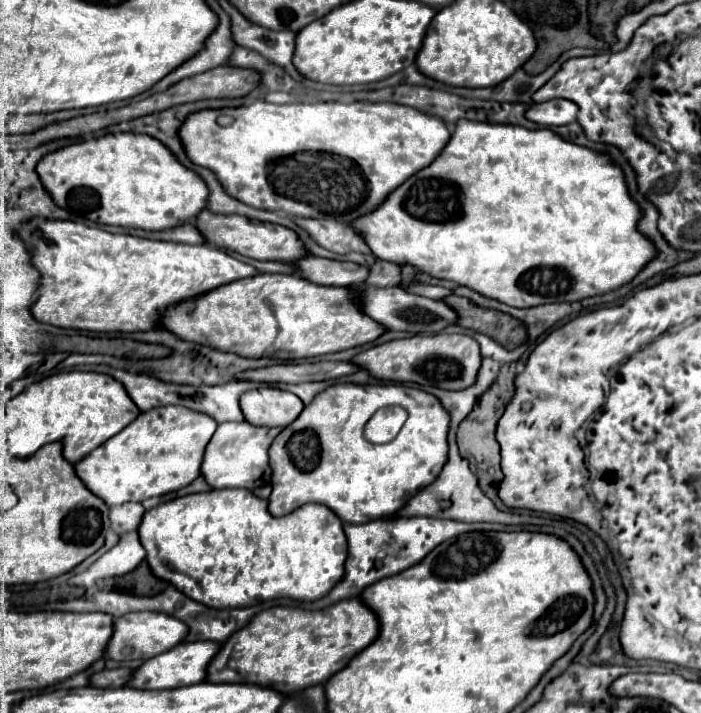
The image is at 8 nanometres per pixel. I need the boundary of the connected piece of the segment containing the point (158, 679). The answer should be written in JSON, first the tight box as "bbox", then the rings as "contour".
{"bbox":[128,640,220,690],"contour":[[[200,640],[200,642],[182,642],[174,646],[168,652],[162,652],[150,660],[146,660],[136,672],[134,678],[128,682],[132,688],[142,688],[142,690],[162,690],[162,688],[178,688],[178,686],[188,686],[188,684],[198,684],[206,680],[206,668],[220,650],[220,644],[212,644],[210,640]]]}

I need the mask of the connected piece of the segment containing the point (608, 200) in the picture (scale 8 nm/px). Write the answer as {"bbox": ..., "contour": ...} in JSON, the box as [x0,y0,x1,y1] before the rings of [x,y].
{"bbox":[352,120,656,308],"contour":[[[458,120],[456,130],[454,130],[450,142],[446,144],[444,152],[430,166],[422,168],[420,172],[410,176],[408,182],[404,182],[400,188],[396,188],[396,192],[392,192],[388,196],[388,200],[384,200],[384,204],[380,204],[380,208],[376,208],[376,212],[358,218],[352,226],[364,236],[370,250],[380,260],[388,260],[394,264],[412,264],[430,276],[446,278],[456,284],[468,286],[476,292],[480,292],[488,298],[496,298],[508,306],[532,308],[532,306],[554,304],[554,302],[578,302],[578,300],[584,300],[590,296],[612,292],[612,290],[628,284],[630,280],[634,280],[636,274],[644,268],[644,264],[648,264],[648,260],[652,260],[652,256],[656,256],[656,248],[652,248],[652,244],[648,244],[648,240],[644,240],[644,236],[640,236],[640,232],[636,232],[636,220],[640,220],[640,206],[628,192],[622,168],[612,160],[612,156],[608,152],[596,152],[596,150],[584,148],[584,146],[566,142],[556,132],[552,132],[548,128],[528,130],[528,128],[514,126],[514,124]]]}

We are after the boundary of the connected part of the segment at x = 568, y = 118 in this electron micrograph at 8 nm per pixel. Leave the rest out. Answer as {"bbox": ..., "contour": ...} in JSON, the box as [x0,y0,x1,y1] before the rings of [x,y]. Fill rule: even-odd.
{"bbox":[526,98,578,126],"contour":[[[554,98],[542,104],[532,104],[526,112],[526,118],[540,126],[564,126],[572,124],[578,118],[578,106],[564,98]]]}

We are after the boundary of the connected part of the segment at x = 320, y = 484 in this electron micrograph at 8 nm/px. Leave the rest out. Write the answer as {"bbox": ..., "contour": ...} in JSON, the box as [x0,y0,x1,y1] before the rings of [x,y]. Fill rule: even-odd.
{"bbox":[268,384,450,524],"contour":[[[332,384],[328,390],[320,392],[304,412],[288,424],[270,446],[270,466],[272,466],[272,494],[268,510],[272,516],[286,516],[296,508],[318,502],[328,506],[342,522],[366,524],[378,518],[388,518],[400,512],[408,500],[436,480],[440,468],[448,462],[448,422],[450,416],[436,396],[402,386],[402,384]],[[388,404],[400,404],[408,410],[408,420],[404,422],[400,434],[390,444],[370,444],[362,436],[366,420]]]}

